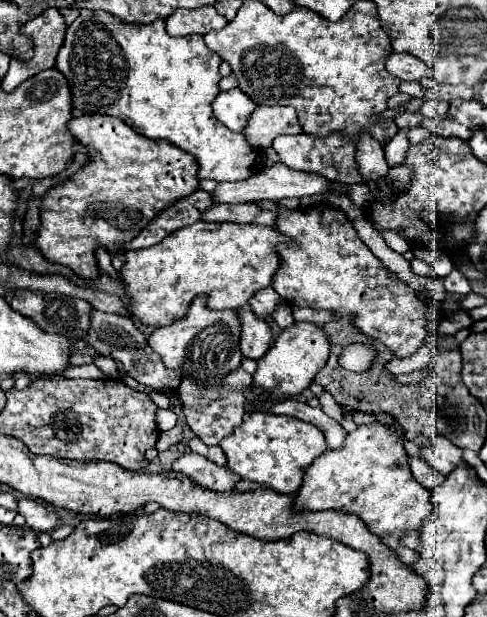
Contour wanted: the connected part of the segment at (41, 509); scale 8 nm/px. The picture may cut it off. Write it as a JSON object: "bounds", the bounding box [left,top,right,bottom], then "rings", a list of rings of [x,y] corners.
{"bounds":[17,497,59,531],"rings":[[[23,497],[17,505],[17,513],[27,519],[27,527],[35,531],[51,531],[55,525],[59,525],[59,515],[55,511],[49,511],[43,503],[37,499]]]}

